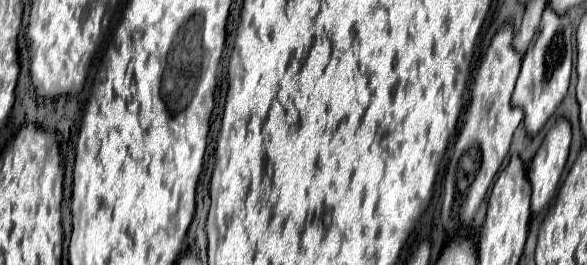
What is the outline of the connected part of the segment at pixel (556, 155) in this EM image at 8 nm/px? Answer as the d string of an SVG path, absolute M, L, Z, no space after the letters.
M559 117L547 131L527 171L527 179L533 189L531 211L535 215L541 213L551 203L557 191L559 177L567 163L569 143L571 143L571 125L567 119Z

